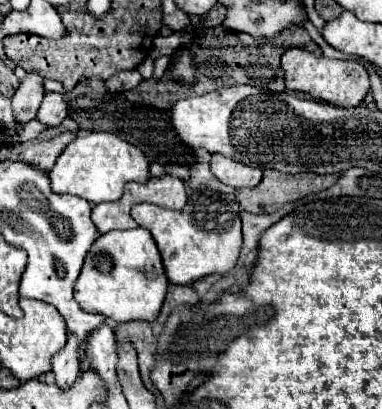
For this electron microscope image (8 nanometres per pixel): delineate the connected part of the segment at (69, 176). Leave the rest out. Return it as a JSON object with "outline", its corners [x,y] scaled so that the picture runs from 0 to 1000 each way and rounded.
{"outline":[[[215,320],[173,364],[157,374],[147,403],[126,423],[136,443],[136,467],[152,477],[204,477],[230,496],[309,491],[319,482],[325,452],[340,443],[377,447],[393,433],[387,389],[366,364],[319,345],[298,325],[246,325]]]}

